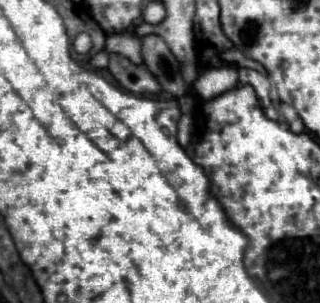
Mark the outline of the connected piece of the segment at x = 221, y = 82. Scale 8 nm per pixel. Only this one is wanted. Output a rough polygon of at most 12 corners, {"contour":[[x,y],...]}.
{"contour":[[230,67],[206,69],[194,93],[214,99],[234,89]]}

